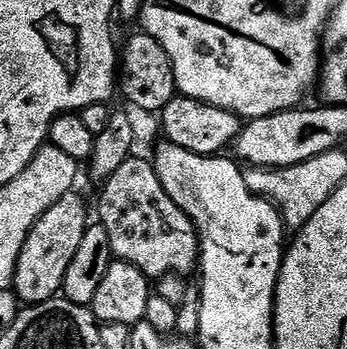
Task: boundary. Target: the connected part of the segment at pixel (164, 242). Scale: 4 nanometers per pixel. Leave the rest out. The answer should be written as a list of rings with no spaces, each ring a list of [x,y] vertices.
[[[139,155],[129,157],[126,163],[122,163],[122,167],[118,167],[118,171],[114,171],[114,175],[103,182],[101,189],[104,190],[100,193],[98,223],[106,227],[106,235],[110,235],[110,247],[115,260],[138,267],[138,271],[142,271],[142,275],[150,279],[188,275],[191,269],[193,272],[197,268],[200,260],[200,237],[196,234],[196,225],[186,215],[186,211],[182,211],[182,207],[178,207],[174,199],[166,195],[166,187],[158,183],[158,175],[151,160],[144,158],[143,161]]]

